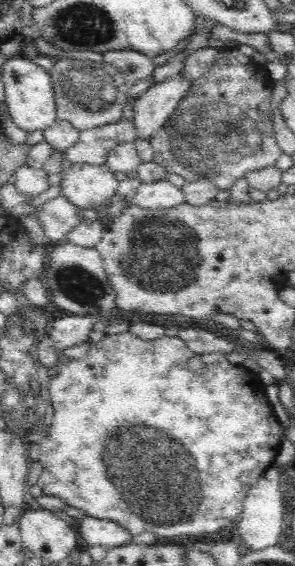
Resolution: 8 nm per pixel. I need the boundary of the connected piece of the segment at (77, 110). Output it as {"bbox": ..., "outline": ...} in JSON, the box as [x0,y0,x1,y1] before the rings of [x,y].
{"bbox":[48,59,130,131],"outline":[[[54,59],[54,65],[48,72],[53,82],[58,120],[71,123],[75,129],[84,131],[122,119],[130,84],[122,73],[106,61]]]}

